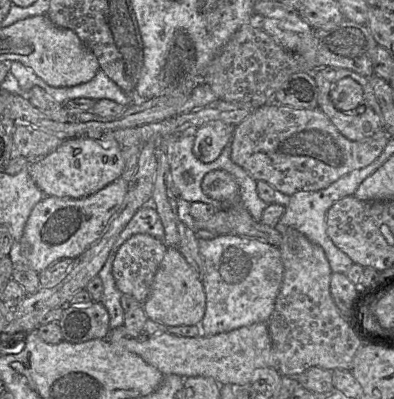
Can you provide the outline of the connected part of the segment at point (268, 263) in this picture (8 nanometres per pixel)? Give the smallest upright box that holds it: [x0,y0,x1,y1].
[197,234,284,336]

